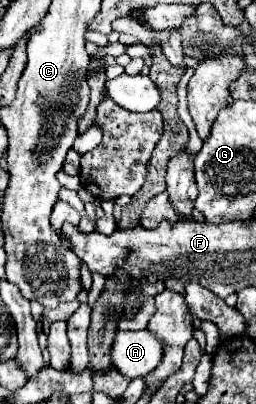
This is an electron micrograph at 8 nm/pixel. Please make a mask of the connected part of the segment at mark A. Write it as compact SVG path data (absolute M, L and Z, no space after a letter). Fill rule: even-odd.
M147 329L117 331L111 349L111 363L127 379L145 377L159 365L161 357L163 357L163 343Z

